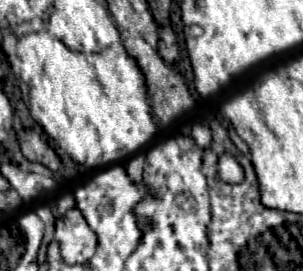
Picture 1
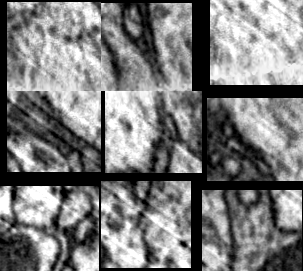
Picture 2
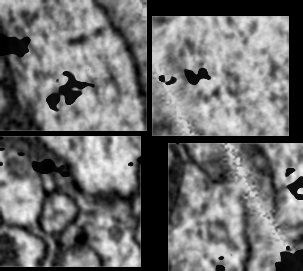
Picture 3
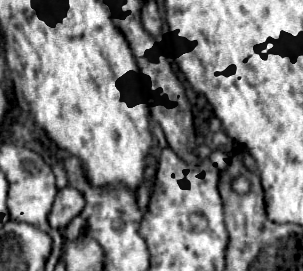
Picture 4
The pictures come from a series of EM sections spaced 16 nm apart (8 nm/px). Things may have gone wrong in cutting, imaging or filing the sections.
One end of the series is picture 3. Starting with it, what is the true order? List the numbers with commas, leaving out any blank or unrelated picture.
3, 4, 2, 1

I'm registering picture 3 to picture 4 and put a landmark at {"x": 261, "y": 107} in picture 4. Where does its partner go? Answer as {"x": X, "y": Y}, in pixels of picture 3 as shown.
{"x": 242, "y": 114}

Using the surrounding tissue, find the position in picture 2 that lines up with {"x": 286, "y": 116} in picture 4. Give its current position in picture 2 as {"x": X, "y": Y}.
{"x": 299, "y": 123}

